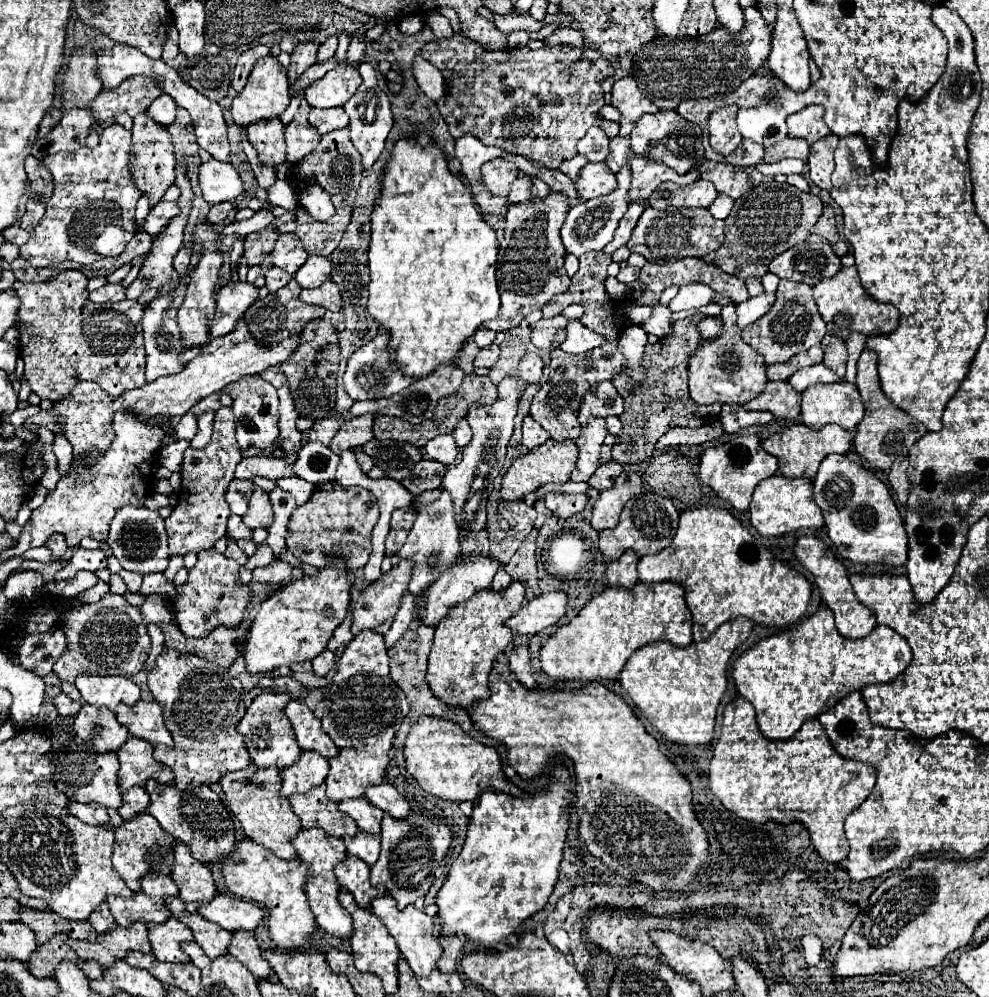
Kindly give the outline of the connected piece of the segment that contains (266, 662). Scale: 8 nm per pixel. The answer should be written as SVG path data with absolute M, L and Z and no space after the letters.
M336 561L332 567L320 569L316 575L304 575L298 581L278 589L268 597L252 621L244 645L242 657L246 659L248 673L272 673L280 667L292 667L294 663L312 661L324 649L334 629L344 621L350 607L352 581L346 577L346 567Z

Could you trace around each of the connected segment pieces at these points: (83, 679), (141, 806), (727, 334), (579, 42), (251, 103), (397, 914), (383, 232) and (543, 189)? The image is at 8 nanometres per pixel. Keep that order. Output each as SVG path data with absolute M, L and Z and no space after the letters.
M80 675L76 679L76 689L86 703L94 707L108 707L114 713L120 703L132 707L140 699L138 685L126 677Z
M140 787L140 789L130 789L128 793L124 793L124 805L118 809L118 813L124 821L130 821L132 817L144 813L148 807L150 807L150 797L146 789Z
M734 303L722 305L720 317L724 319L724 333L716 341L704 341L704 347L698 349L688 363L688 383L690 383L690 397L698 405L712 405L712 403L736 403L744 405L756 399L766 385L766 367L764 359L746 345L740 335L736 333L736 313Z
M558 27L548 39L544 39L544 43L548 47L554 47L554 45L582 47L584 45L584 37L582 37L580 29L574 29L574 27Z
M268 55L256 63L252 69L246 87L234 97L232 101L232 119L238 127L248 127L260 119L272 119L280 117L290 103L290 85L288 85L288 75L286 69L278 63L276 57Z
M384 895L384 897L376 897L372 901L372 913L376 917L380 917L380 921L386 925L388 933L396 939L402 957L408 961L408 965L416 977L426 977L432 973L432 969L436 969L436 963L442 955L442 947L438 943L438 937L434 937L434 923L424 911L418 911L414 905L408 905L406 909L400 911L400 909L396 909L396 901L392 901L392 897Z
M400 141L400 145L396 145L396 149L392 151L392 161L388 163L386 175L384 175L384 193L382 193L380 201L376 201L376 209L372 215L372 241L370 241L370 249L368 249L368 259L370 259L368 261L368 267L370 267L368 313L374 317L376 323L386 327L386 331L390 333L388 355L392 359L392 365L396 369L402 369L402 373L412 379L424 379L424 377L432 375L440 365L454 365L458 361L458 353L464 347L464 343L482 327L484 321L494 319L500 313L500 294L496 287L498 241L496 241L494 231L486 225L486 221L478 213L468 185L462 181L464 179L460 175L454 175L448 171L446 157L442 155L442 151L436 145L420 147L416 141Z
M530 176L530 180L532 186L530 188L531 191L531 201L534 201L536 197L544 197L544 193L548 193L548 185L542 181L542 179L538 179L538 177Z

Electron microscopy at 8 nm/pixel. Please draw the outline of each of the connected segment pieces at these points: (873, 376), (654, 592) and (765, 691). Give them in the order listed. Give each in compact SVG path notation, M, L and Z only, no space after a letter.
M866 349L860 355L856 369L858 369L858 373L856 373L856 387L860 391L866 415L864 415L864 419L858 425L854 447L856 447L856 453L860 457L864 457L874 469L888 471L898 457L908 455L910 447L926 433L926 429L924 429L924 425L920 425L920 421L904 415L904 411L896 409L884 397L884 393L880 389L880 381L878 381L878 371L876 371L876 353Z
M638 583L632 591L606 587L600 595L594 595L594 599L590 599L590 603L568 625L562 625L548 639L548 643L540 649L540 663L548 677L560 681L590 683L616 679L632 653L652 641L668 641L678 647L688 647L692 643L692 617L684 601L684 589L678 583Z
M820 607L814 615L804 619L798 625L784 629L778 635L758 641L752 649L742 653L732 665L734 683L744 699L748 699L756 711L756 723L766 739L790 739L802 727L804 721L816 719L844 699L848 693L862 691L866 685L890 683L910 665L910 647L896 631L884 625L876 625L870 635L864 639L846 639L836 631L834 613L828 607Z

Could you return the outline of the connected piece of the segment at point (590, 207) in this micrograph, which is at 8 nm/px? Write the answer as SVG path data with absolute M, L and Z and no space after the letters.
M624 167L624 169L616 175L618 187L616 187L612 193L570 207L570 211L568 211L568 215L566 215L566 221L564 221L564 225L562 225L562 231L560 231L562 243L564 243L564 247L566 247L568 253L580 257L580 255L590 253L590 251L600 251L608 241L612 241L612 235L614 235L616 225L618 225L620 217L622 217L622 215L626 213L626 209L628 209L630 175L632 175L630 169Z

